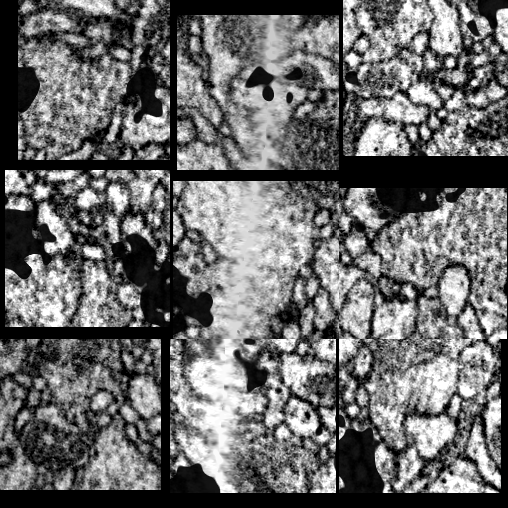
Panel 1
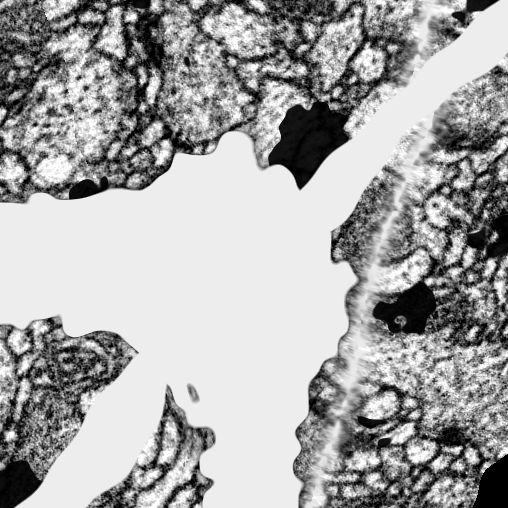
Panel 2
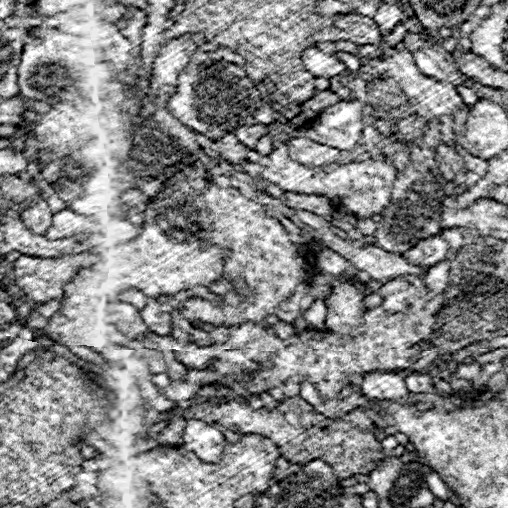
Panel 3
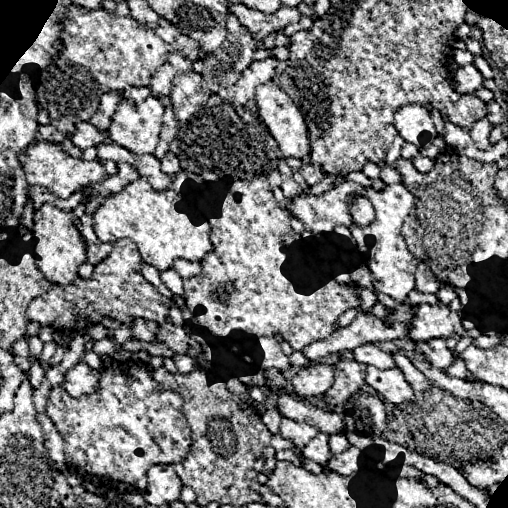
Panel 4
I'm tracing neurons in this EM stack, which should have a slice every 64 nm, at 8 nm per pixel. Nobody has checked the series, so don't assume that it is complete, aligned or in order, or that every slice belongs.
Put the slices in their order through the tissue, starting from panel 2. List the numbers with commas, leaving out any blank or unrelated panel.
2, 4, 1, 3

